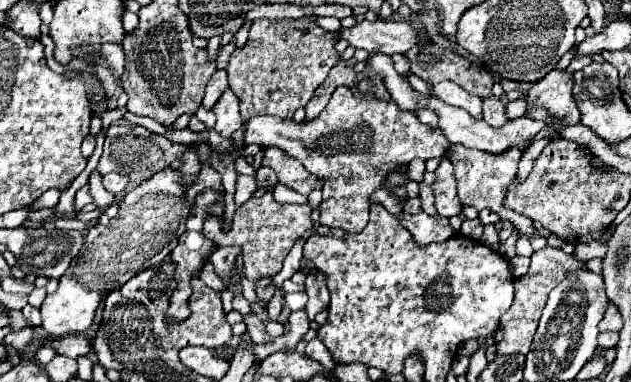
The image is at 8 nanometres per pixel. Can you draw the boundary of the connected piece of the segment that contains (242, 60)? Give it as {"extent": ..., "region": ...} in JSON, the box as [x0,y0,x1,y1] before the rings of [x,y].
{"extent":[228,17,340,147],"region":[[[312,17],[302,19],[256,19],[252,21],[250,35],[244,47],[236,47],[230,63],[228,63],[228,79],[234,89],[234,93],[240,97],[240,114],[243,126],[236,132],[237,138],[231,136],[236,147],[244,147],[244,125],[254,115],[274,115],[280,119],[290,119],[298,107],[306,107],[310,97],[314,95],[314,89],[326,79],[328,71],[338,63],[340,55],[336,53],[336,37],[322,27],[314,23]]]}

